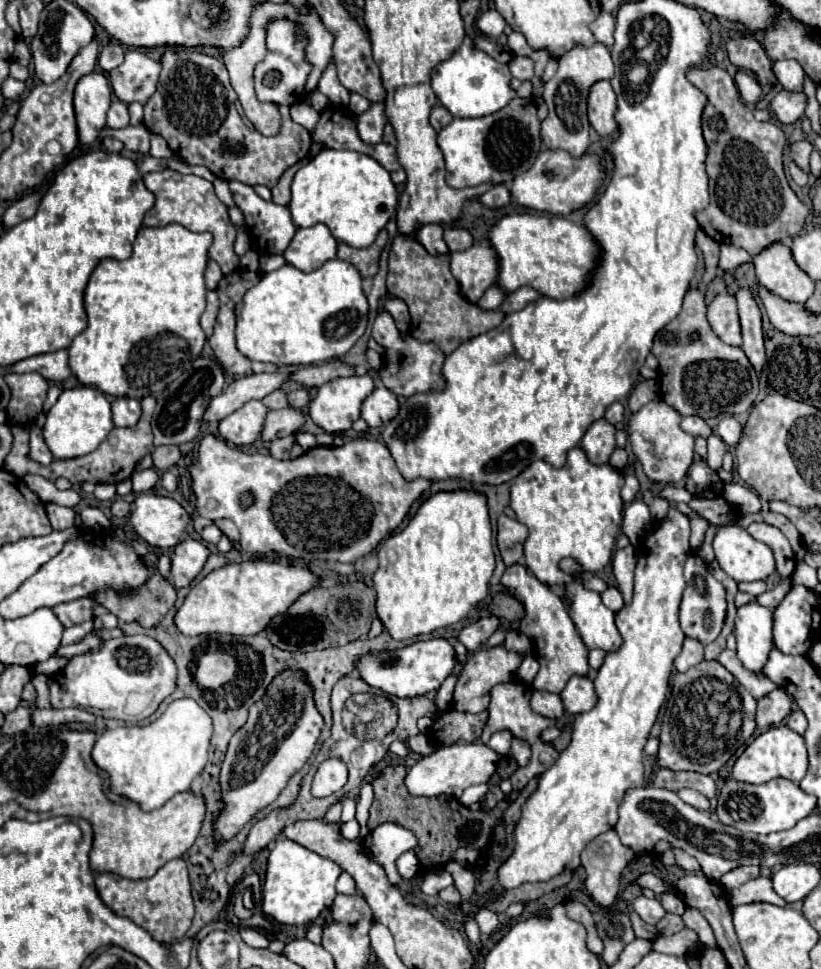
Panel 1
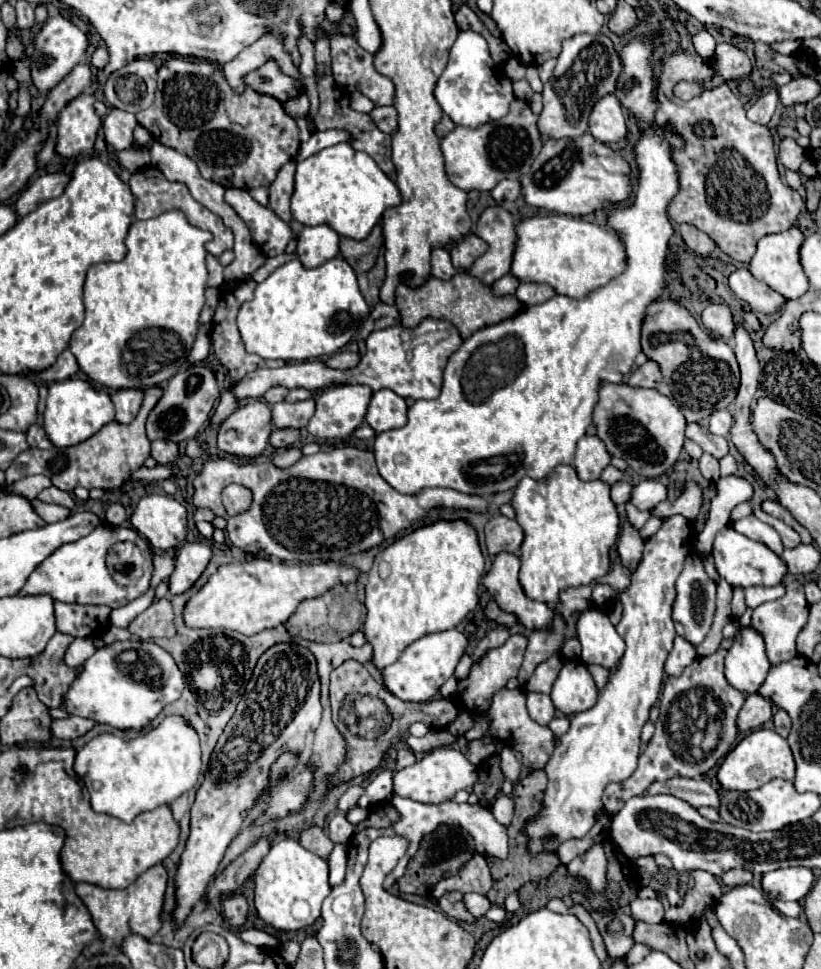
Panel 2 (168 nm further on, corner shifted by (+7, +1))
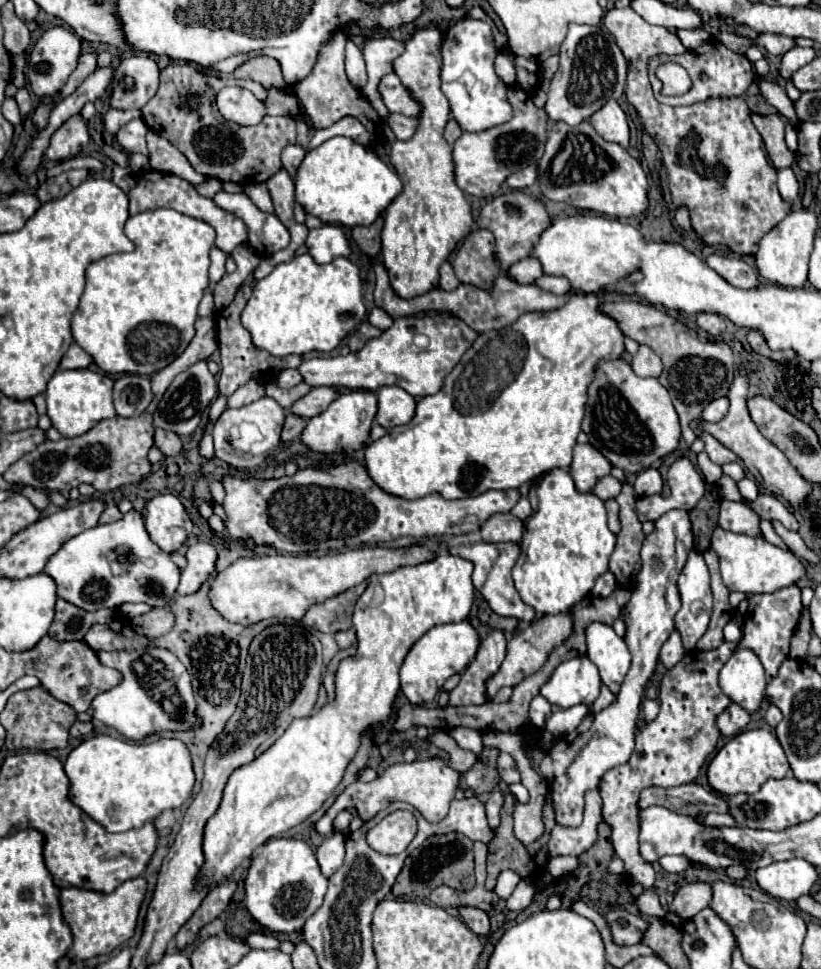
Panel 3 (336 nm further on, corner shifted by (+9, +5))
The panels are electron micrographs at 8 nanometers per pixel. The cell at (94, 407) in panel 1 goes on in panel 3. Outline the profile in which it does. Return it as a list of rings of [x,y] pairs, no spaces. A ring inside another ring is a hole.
[[[75,369],[75,371],[57,371],[47,383],[45,399],[47,399],[47,415],[53,427],[61,433],[61,437],[77,437],[89,431],[103,419],[115,417],[113,409],[113,379],[105,373],[93,369]]]

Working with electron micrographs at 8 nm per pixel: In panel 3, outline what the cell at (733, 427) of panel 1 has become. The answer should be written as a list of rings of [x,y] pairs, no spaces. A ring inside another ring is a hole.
[[[721,397],[721,399],[711,401],[711,403],[703,409],[701,419],[707,421],[707,423],[717,423],[717,421],[721,421],[721,419],[727,415],[727,411],[729,411],[729,399],[727,399],[727,397]]]

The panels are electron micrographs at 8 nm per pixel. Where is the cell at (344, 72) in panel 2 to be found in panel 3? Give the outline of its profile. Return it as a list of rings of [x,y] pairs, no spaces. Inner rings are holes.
[[[387,73],[379,83],[379,93],[383,97],[383,103],[391,113],[403,113],[407,117],[417,117],[419,107],[417,101],[405,91],[399,77],[395,73]]]

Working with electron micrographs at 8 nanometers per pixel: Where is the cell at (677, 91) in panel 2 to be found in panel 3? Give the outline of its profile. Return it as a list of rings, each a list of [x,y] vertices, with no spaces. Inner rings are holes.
[[[711,39],[709,43],[693,49],[693,51],[685,51],[683,55],[659,55],[657,59],[651,59],[649,61],[649,79],[651,79],[651,85],[653,85],[653,93],[657,97],[657,101],[661,103],[667,103],[667,105],[693,105],[695,101],[703,101],[707,97],[717,97],[717,95],[729,95],[729,97],[739,97],[743,95],[749,85],[755,81],[755,69],[753,69],[753,63],[745,57],[745,55],[739,55],[739,53],[733,53],[729,51],[721,41],[717,39]],[[663,63],[679,63],[681,67],[687,69],[689,77],[693,79],[693,87],[691,91],[687,91],[687,95],[681,95],[681,97],[665,97],[661,95],[661,83],[655,75],[657,67],[663,65]],[[705,73],[705,81],[701,79],[701,75]]]

